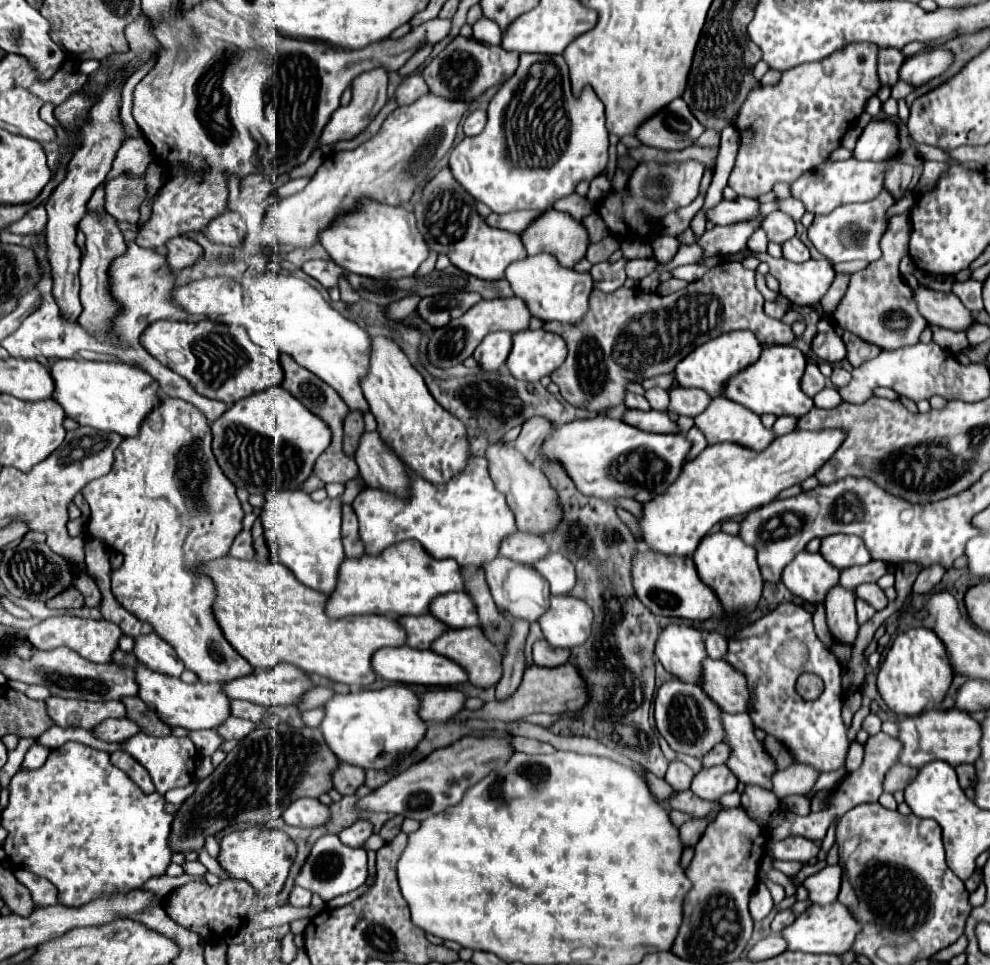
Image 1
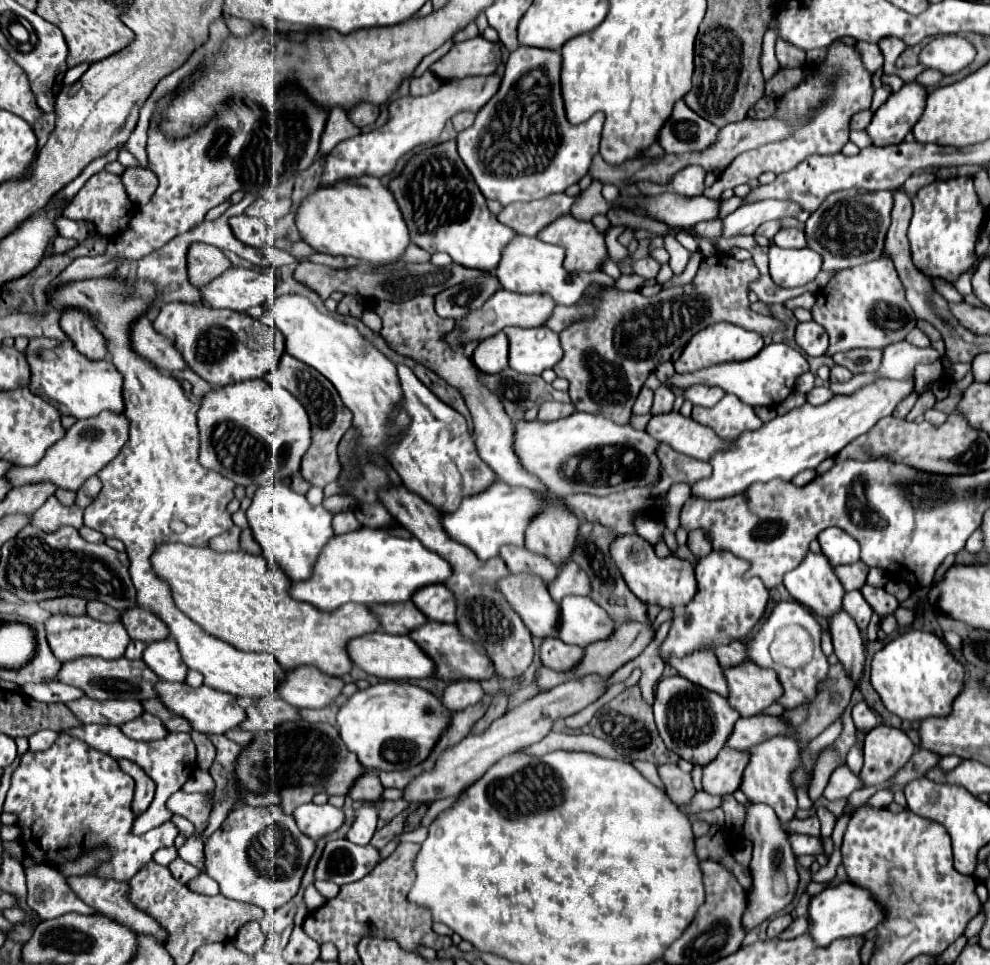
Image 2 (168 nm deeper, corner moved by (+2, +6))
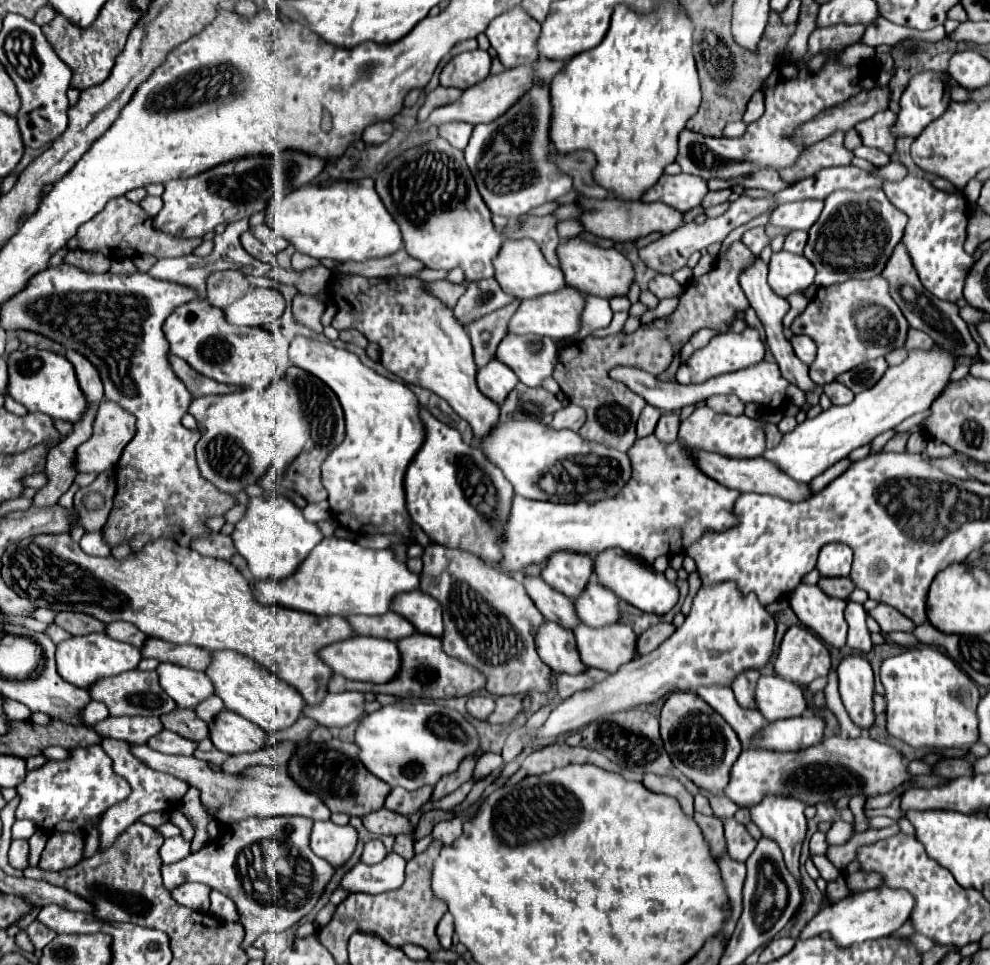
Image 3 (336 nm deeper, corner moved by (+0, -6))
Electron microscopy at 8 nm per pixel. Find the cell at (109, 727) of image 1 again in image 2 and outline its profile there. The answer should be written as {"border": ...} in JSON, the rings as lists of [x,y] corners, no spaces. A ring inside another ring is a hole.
{"border":[[[142,713],[140,717],[120,725],[120,731],[126,737],[132,737],[136,741],[154,741],[154,739],[160,739],[160,737],[168,735],[164,725],[160,725],[160,719],[158,717],[150,717],[148,713]]]}

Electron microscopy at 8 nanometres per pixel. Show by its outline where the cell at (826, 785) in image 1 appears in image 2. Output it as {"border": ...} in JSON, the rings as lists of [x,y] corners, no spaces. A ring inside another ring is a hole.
{"border":[[[842,765],[838,767],[832,777],[830,777],[830,783],[828,787],[824,789],[824,797],[828,801],[840,801],[840,799],[846,799],[852,791],[862,789],[862,781],[850,771],[848,765]]]}

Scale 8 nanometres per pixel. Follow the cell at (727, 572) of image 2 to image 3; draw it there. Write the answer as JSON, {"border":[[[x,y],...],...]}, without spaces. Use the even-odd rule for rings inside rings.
{"border":[[[734,583],[700,587],[684,625],[672,637],[652,653],[622,665],[618,673],[608,675],[596,687],[560,701],[546,723],[532,731],[524,743],[576,731],[602,715],[654,703],[674,691],[696,691],[702,685],[730,687],[740,673],[760,669],[768,663],[774,653],[774,635],[776,623],[754,593],[740,595]]]}

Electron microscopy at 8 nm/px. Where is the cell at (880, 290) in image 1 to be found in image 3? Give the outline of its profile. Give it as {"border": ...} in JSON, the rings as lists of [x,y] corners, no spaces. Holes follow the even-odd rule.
{"border":[[[878,275],[868,281],[846,281],[842,285],[820,287],[806,311],[794,319],[790,329],[792,333],[812,337],[816,343],[818,355],[810,365],[810,379],[816,385],[826,385],[856,365],[904,347],[910,325],[888,295],[888,281]]]}

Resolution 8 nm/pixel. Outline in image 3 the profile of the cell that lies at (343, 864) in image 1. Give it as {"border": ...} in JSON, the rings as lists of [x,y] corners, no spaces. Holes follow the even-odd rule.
{"border":[[[388,853],[388,857],[378,865],[370,867],[366,863],[358,863],[350,873],[346,873],[340,885],[352,893],[386,893],[404,883],[404,867],[406,861],[400,855]]]}

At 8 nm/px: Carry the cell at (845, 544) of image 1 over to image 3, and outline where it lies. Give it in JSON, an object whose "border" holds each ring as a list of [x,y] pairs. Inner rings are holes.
{"border":[[[844,543],[824,545],[818,555],[816,569],[822,577],[846,577],[852,567],[852,549]]]}

